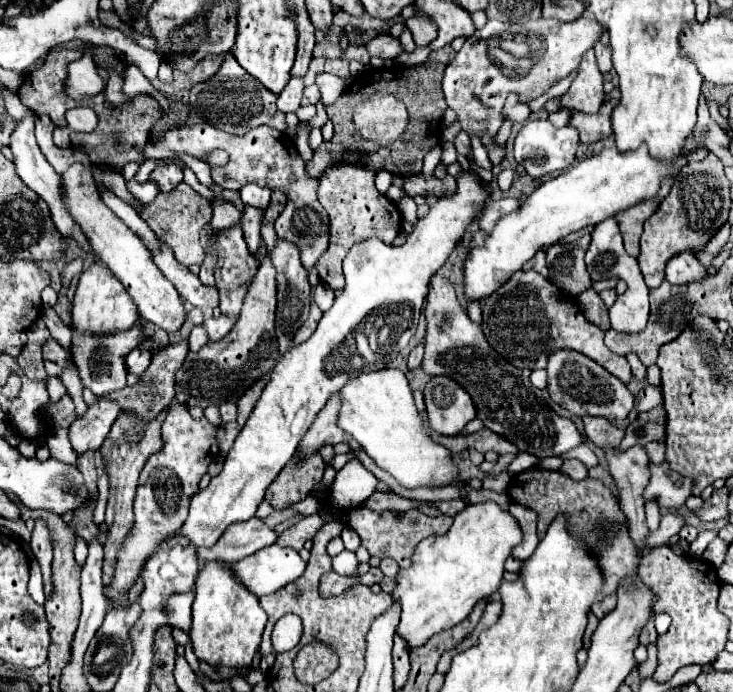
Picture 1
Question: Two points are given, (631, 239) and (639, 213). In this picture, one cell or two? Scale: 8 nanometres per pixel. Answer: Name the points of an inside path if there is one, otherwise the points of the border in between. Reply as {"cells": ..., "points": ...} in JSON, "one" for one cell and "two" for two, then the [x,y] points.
{"cells":"one","points":[[630,225]]}

